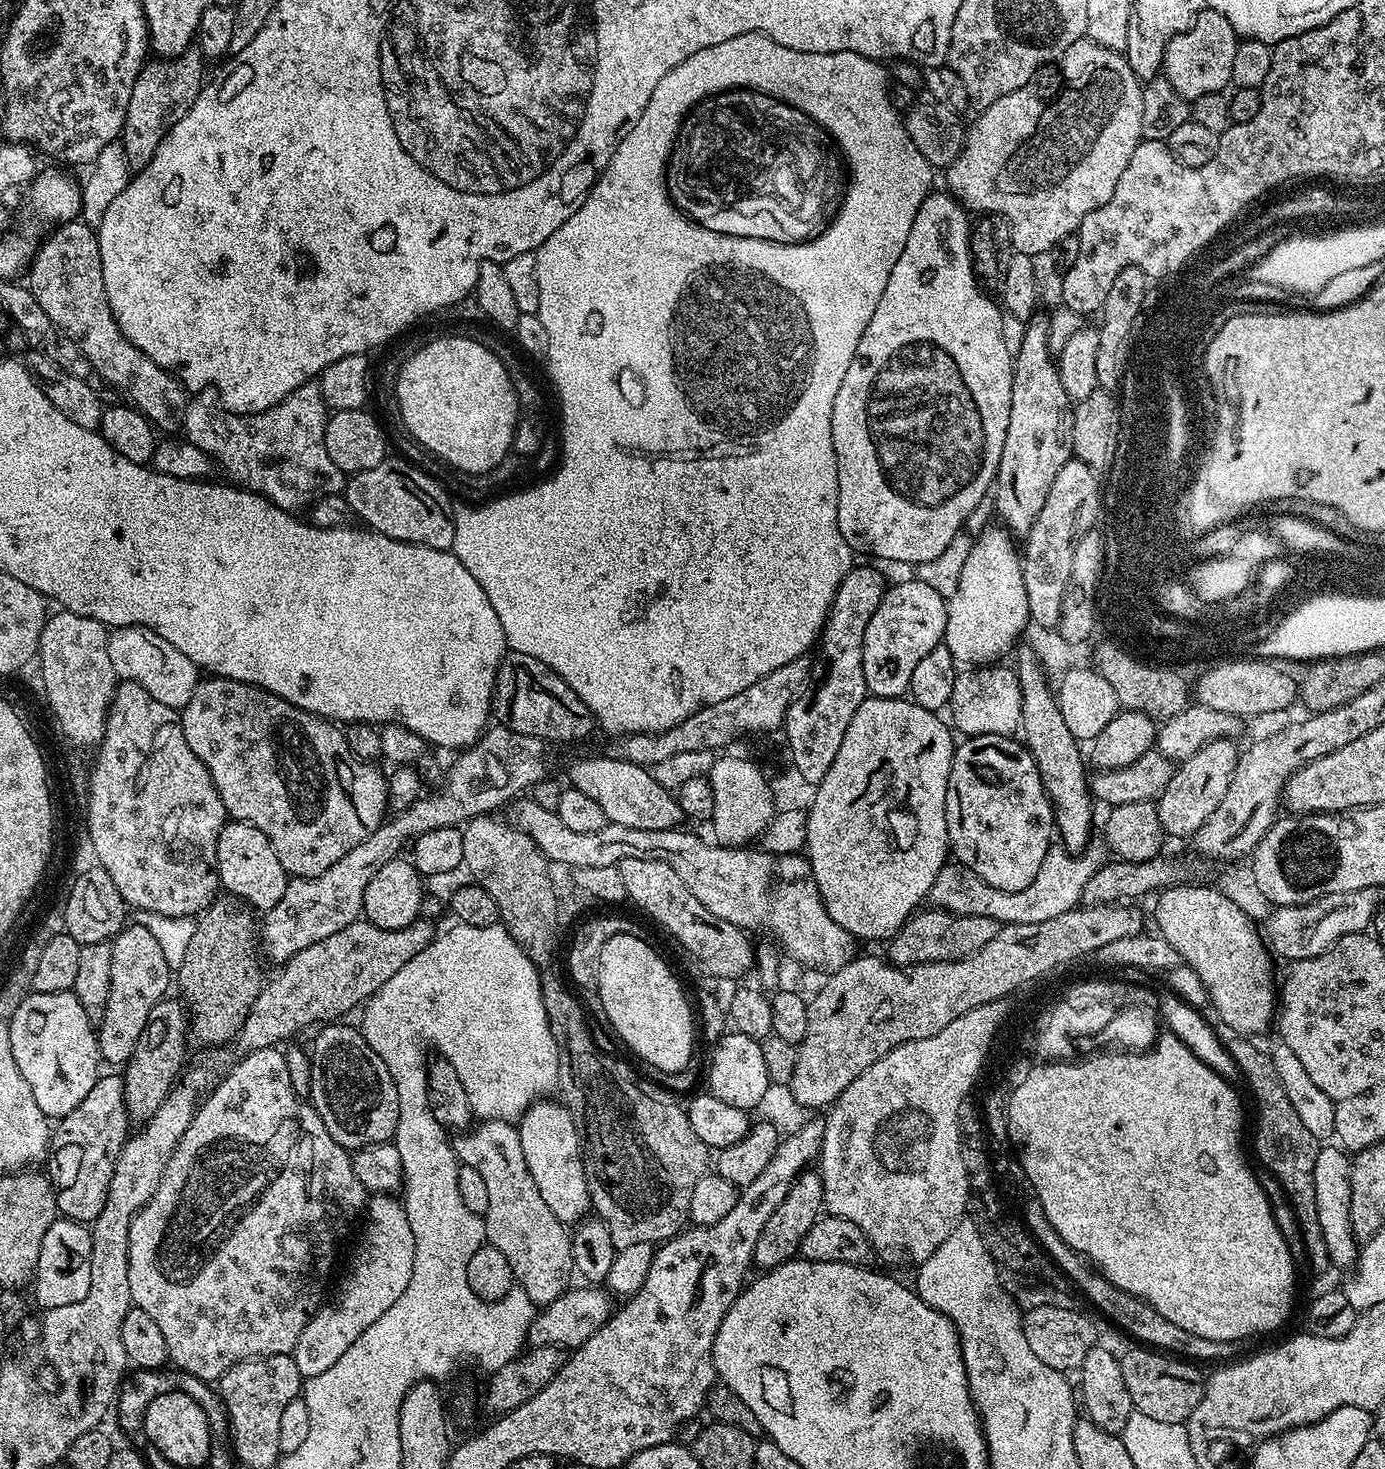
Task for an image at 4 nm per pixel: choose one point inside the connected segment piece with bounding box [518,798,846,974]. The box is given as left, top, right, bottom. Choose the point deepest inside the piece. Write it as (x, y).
(755, 890)

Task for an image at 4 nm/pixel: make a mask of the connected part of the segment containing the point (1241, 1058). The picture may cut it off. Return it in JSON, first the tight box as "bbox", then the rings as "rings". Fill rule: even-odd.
{"bbox":[1226,1034,1330,1272],"rings":[[[1232,1034],[1227,1037],[1226,1043],[1228,1053],[1234,1058],[1234,1062],[1240,1068],[1240,1075],[1243,1083],[1248,1083],[1248,1088],[1252,1091],[1252,1096],[1256,1099],[1256,1156],[1264,1163],[1263,1167],[1271,1172],[1272,1177],[1282,1186],[1284,1196],[1290,1202],[1294,1214],[1298,1218],[1298,1226],[1302,1230],[1304,1239],[1304,1249],[1308,1251],[1308,1264],[1316,1272],[1324,1272],[1330,1268],[1326,1242],[1322,1238],[1322,1225],[1318,1223],[1318,1198],[1314,1198],[1314,1162],[1318,1162],[1322,1144],[1306,1130],[1302,1118],[1298,1118],[1290,1098],[1286,1095],[1286,1090],[1282,1086],[1282,1078],[1278,1078],[1278,1070],[1274,1070],[1274,1058],[1271,1051],[1259,1048],[1256,1044],[1251,1044],[1251,1039],[1240,1034]]]}

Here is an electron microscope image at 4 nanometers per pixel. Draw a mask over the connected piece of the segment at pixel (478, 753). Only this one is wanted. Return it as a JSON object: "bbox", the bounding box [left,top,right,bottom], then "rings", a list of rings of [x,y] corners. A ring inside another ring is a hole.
{"bbox":[258,726,549,962],"rings":[[[503,726],[489,727],[472,747],[463,749],[457,755],[460,757],[456,756],[447,765],[446,775],[442,780],[444,785],[437,792],[429,791],[421,796],[418,802],[414,802],[414,806],[385,819],[384,823],[378,826],[378,830],[374,830],[365,840],[358,842],[358,846],[354,846],[354,850],[350,850],[350,854],[342,854],[342,858],[338,858],[338,862],[334,862],[334,866],[330,866],[330,870],[326,870],[320,876],[301,876],[289,879],[286,894],[282,894],[278,906],[263,913],[262,927],[258,932],[259,939],[262,941],[263,955],[267,959],[269,956],[272,960],[283,962],[292,956],[297,956],[302,950],[306,950],[306,946],[314,946],[314,942],[322,942],[326,938],[330,938],[330,934],[338,934],[338,930],[361,919],[366,898],[366,886],[370,886],[370,878],[374,878],[374,874],[378,874],[378,870],[382,870],[382,866],[386,866],[386,862],[397,859],[403,853],[400,851],[403,848],[405,851],[406,845],[416,837],[426,834],[426,830],[463,825],[476,816],[495,813],[500,810],[496,808],[510,803],[512,799],[515,801],[521,794],[527,793],[538,781],[549,775],[548,752],[544,748],[547,748],[545,741],[538,738],[518,734]]]}

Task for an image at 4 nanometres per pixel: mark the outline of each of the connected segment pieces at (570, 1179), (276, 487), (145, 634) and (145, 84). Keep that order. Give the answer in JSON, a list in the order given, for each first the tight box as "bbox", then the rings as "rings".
[{"bbox":[518,1098,592,1226],"rings":[[[541,1098],[531,1104],[518,1121],[522,1154],[526,1154],[526,1166],[530,1170],[530,1178],[538,1186],[538,1194],[550,1206],[550,1214],[558,1218],[558,1222],[565,1226],[575,1225],[585,1219],[592,1208],[592,1196],[588,1193],[588,1179],[584,1173],[584,1154],[580,1130],[576,1126],[576,1116],[563,1103],[555,1104],[552,1098]]]},{"bbox":[182,379,346,514],"rings":[[[314,379],[298,386],[298,390],[294,390],[283,402],[275,404],[259,418],[245,416],[242,422],[236,422],[240,424],[215,424],[204,413],[202,405],[193,403],[184,415],[182,432],[187,443],[198,446],[198,450],[205,452],[219,467],[221,464],[239,487],[272,501],[286,512],[296,514],[301,511],[299,508],[307,509],[321,496],[339,496],[344,491],[346,474],[334,466],[334,462],[330,462],[330,454],[326,454],[324,445],[324,427],[328,424],[329,415],[330,409],[320,393],[320,381]]]},{"bbox":[109,624,198,710],"rings":[[[140,624],[117,628],[109,635],[110,662],[114,665],[117,677],[121,681],[137,684],[146,690],[158,702],[166,702],[166,706],[183,710],[186,702],[190,702],[190,694],[194,694],[198,683],[198,669],[182,650],[174,650],[162,634],[152,628],[144,628]]]},{"bbox":[122,46,206,173],"rings":[[[196,46],[188,48],[180,56],[152,58],[145,63],[134,82],[134,91],[130,93],[130,106],[126,106],[126,122],[122,133],[124,153],[133,173],[141,172],[148,165],[174,122],[183,118],[186,110],[198,102],[198,94],[206,83],[204,64],[206,58]]]}]

